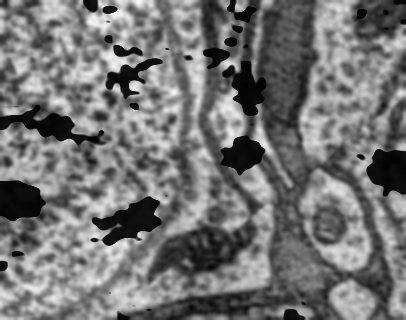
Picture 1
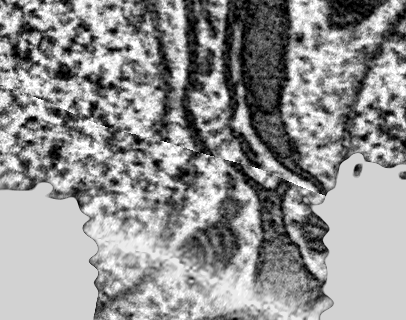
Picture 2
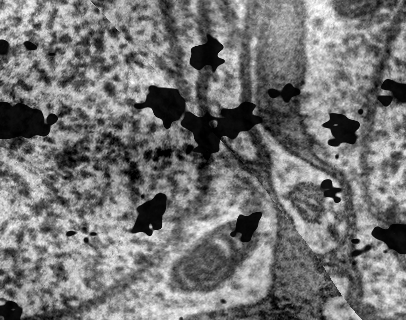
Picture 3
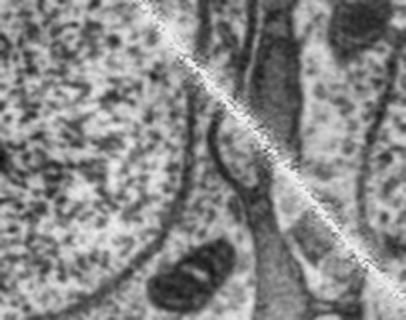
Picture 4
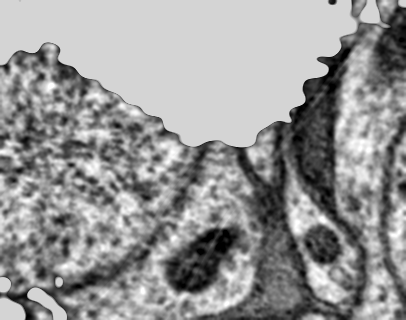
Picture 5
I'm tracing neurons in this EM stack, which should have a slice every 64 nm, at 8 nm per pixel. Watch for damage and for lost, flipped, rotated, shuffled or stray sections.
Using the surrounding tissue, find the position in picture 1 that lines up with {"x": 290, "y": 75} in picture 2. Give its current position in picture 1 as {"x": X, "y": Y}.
{"x": 306, "y": 93}

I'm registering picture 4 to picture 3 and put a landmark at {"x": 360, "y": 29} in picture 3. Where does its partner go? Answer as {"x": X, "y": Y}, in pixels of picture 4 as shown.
{"x": 362, "y": 63}

